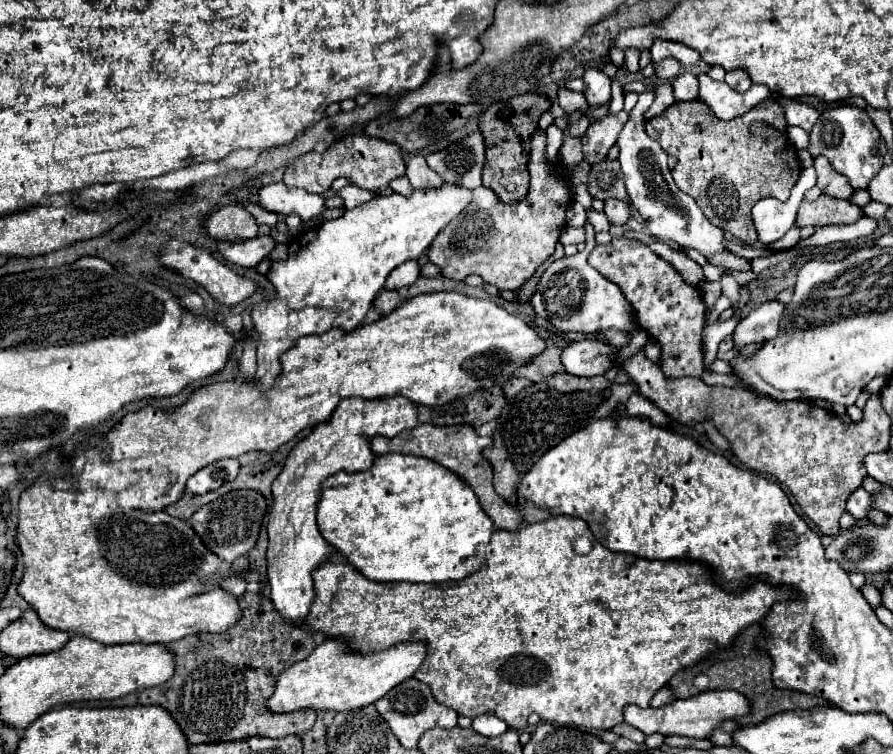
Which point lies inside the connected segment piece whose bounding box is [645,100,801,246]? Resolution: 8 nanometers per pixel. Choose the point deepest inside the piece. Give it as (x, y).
(727, 171)

